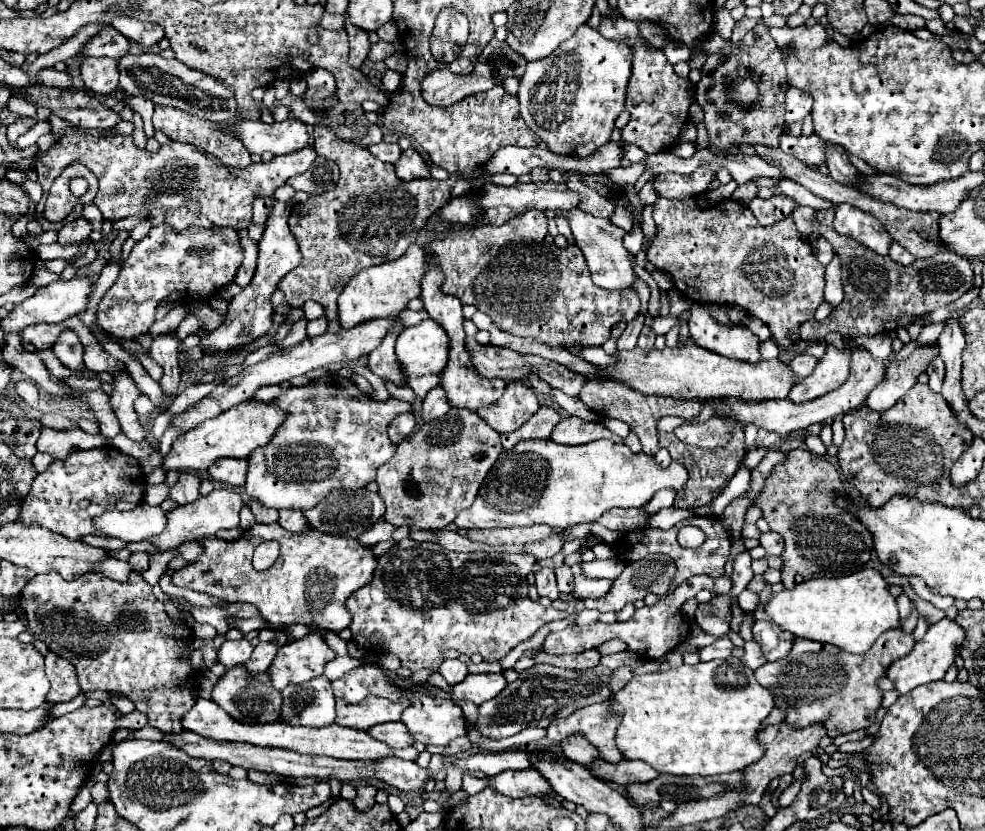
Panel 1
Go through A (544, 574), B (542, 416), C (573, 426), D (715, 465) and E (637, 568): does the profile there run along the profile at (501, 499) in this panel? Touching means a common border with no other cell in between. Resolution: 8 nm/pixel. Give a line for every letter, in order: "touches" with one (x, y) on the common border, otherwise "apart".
A: apart
B: touches (525, 439)
C: touches (585, 442)
D: touches (686, 470)
E: apart

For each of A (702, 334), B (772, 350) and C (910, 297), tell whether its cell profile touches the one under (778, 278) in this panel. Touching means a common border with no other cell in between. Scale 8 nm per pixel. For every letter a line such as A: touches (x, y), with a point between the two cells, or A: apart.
A: touches (701, 302)
B: touches (777, 343)
C: touches (802, 323)

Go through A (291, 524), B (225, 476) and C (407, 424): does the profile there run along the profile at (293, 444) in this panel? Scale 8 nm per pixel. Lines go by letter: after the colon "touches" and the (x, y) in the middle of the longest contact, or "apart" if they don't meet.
A: touches (291, 508)
B: touches (246, 473)
C: touches (388, 425)

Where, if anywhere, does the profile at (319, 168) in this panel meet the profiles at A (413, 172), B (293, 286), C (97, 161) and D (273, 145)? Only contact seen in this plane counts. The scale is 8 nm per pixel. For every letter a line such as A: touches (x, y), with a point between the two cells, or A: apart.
A: apart
B: touches (339, 174)
C: touches (303, 172)
D: apart

